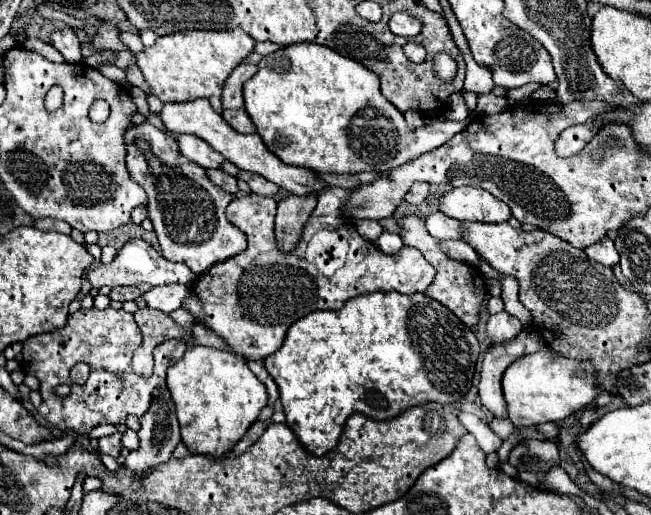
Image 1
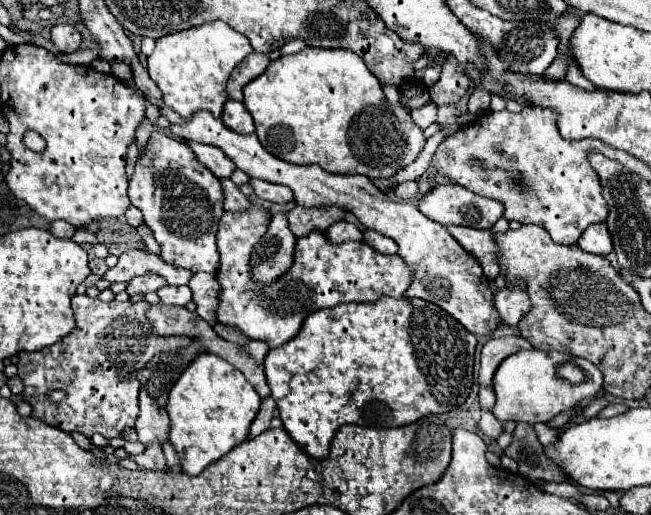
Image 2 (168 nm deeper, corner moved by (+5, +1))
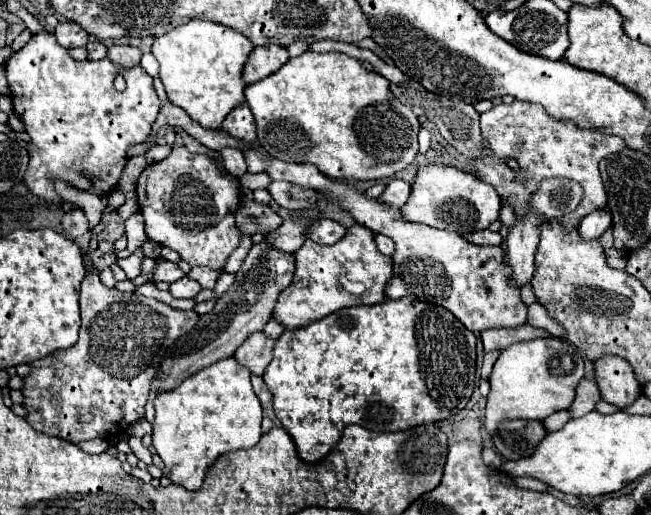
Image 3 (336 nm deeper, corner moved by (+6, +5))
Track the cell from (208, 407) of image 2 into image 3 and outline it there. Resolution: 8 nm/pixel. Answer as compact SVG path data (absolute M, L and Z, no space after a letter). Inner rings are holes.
M234 357L216 361L200 369L172 391L158 393L158 397L154 399L154 407L156 407L156 419L152 431L152 445L160 455L160 459L164 461L164 475L172 483L182 485L188 491L202 487L208 469L214 465L214 461L220 455L242 447L254 447L262 435L260 431L262 407L250 385L250 371L242 367Z

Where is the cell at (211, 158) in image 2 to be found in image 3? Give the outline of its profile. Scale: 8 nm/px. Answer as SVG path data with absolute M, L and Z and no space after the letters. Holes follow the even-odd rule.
M224 149L224 151L220 151L220 155L222 155L224 167L226 167L226 171L230 175L242 177L248 171L246 159L244 159L244 153L242 151L238 151L238 149Z

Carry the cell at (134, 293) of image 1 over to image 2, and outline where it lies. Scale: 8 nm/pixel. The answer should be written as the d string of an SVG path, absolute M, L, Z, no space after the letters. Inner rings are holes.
M149 273L149 275L143 275L143 277L135 277L127 283L127 293L129 295L137 295L137 293L151 293L151 291L157 291L165 285L163 277L155 275L155 273Z

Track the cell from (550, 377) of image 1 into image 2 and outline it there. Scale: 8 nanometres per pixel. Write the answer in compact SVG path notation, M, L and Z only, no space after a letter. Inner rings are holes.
M519 351L515 355L509 355L497 369L493 377L493 389L497 395L497 403L493 407L493 415L503 421L523 421L523 423L547 423L555 415L565 413L573 409L579 401L587 397L595 397L603 389L603 373L595 369L595 365L587 359L577 359L567 353L545 353L545 351ZM563 363L575 363L583 369L585 381L575 385L557 375L557 367Z

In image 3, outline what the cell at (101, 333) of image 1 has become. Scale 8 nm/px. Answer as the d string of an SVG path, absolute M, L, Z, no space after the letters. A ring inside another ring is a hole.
M92 271L82 281L80 289L82 327L78 341L62 351L56 351L40 361L30 363L32 371L24 377L24 407L28 409L26 421L40 433L58 437L70 443L82 443L88 439L112 439L122 435L136 419L144 417L144 403L148 399L150 383L158 377L162 347L172 345L180 335L188 333L196 321L196 311L178 311L156 299L148 299L138 293L122 293L108 289L100 283L98 271Z

